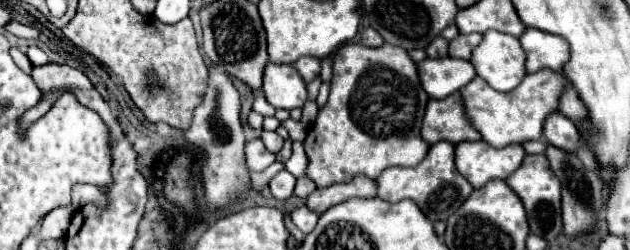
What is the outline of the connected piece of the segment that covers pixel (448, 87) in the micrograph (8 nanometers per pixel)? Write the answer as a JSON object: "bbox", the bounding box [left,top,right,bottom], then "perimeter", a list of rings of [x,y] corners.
{"bbox":[417,59,475,99],"perimeter":[[[425,59],[417,63],[419,67],[419,81],[423,83],[423,91],[431,99],[443,99],[461,87],[465,87],[473,77],[475,69],[465,59]]]}

